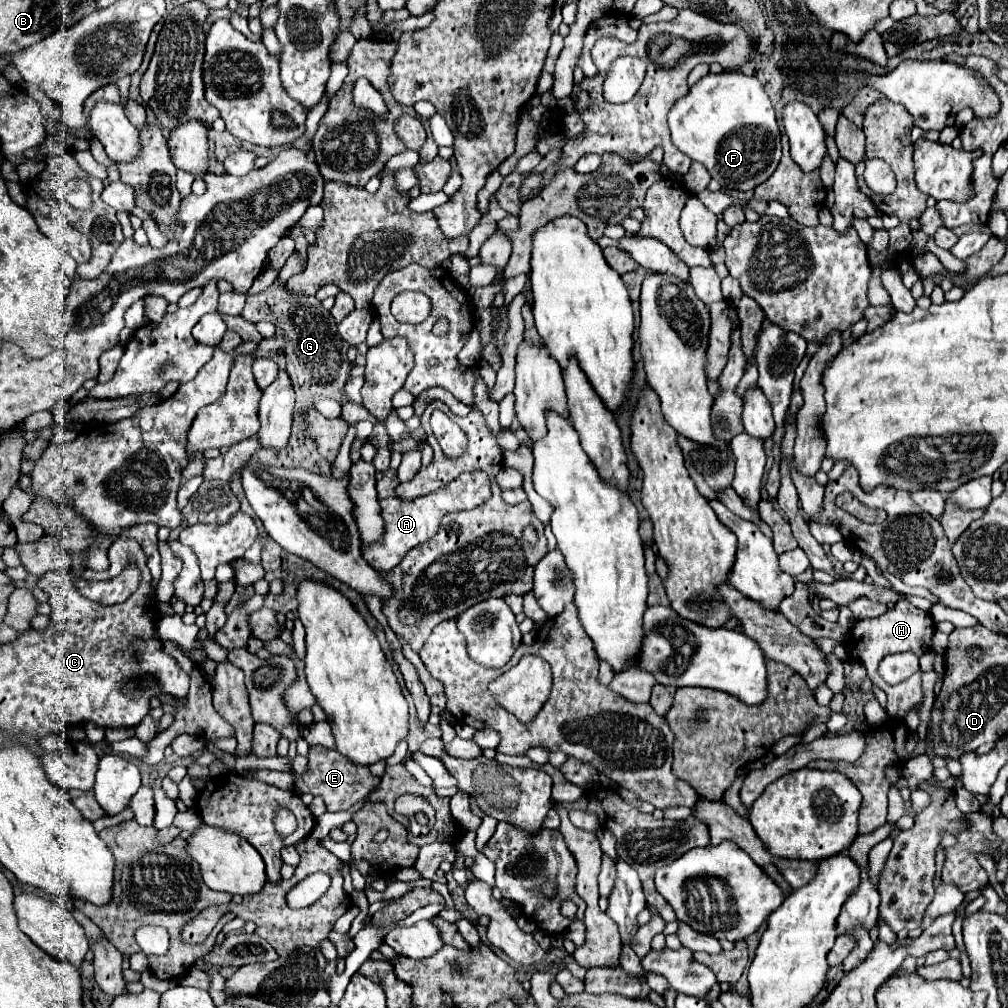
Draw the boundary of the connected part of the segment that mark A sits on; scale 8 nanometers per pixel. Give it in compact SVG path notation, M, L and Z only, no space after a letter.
M388 469L380 473L382 475L376 475L376 489L378 489L378 501L382 505L382 515L386 517L386 537L378 541L378 545L368 545L366 549L362 549L366 561L378 571L390 571L392 565L396 565L398 559L402 559L412 549L412 545L418 545L430 539L436 533L444 513L474 509L490 497L490 481L486 473L474 471L474 473L462 473L462 477L454 479L450 485L446 485L446 489L440 489L438 493L420 497L412 503L402 503L398 501L398 497L394 497L394 487L398 485L396 469Z

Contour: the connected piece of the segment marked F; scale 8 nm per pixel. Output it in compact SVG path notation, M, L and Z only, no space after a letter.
M722 71L718 75L708 73L706 77L702 77L696 85L690 87L690 91L684 97L680 97L672 105L668 113L668 125L672 133L672 143L692 161L702 163L710 171L712 179L716 179L726 191L748 191L758 187L774 173L782 155L780 129L770 97L766 95L762 83L756 77L744 75L740 71Z

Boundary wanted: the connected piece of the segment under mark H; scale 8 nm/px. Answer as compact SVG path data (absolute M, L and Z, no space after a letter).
M898 601L892 609L888 609L880 617L866 617L858 619L852 629L844 637L844 647L848 651L848 657L856 663L862 663L864 667L878 667L884 655L890 653L902 653L912 651L916 655L922 655L930 651L932 647L932 635L934 635L934 619L930 613L914 607L908 601Z

